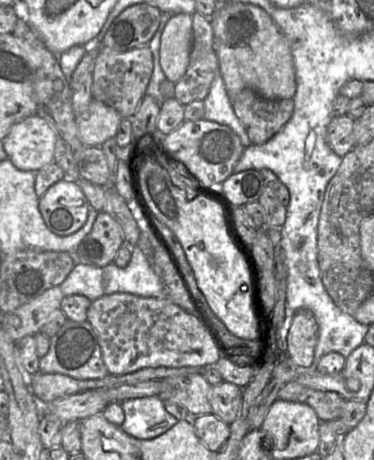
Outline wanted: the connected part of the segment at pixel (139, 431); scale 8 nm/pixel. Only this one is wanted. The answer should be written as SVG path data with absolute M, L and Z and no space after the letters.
M159 396L127 399L121 402L124 422L120 426L137 439L153 439L173 427L178 420L167 412Z

